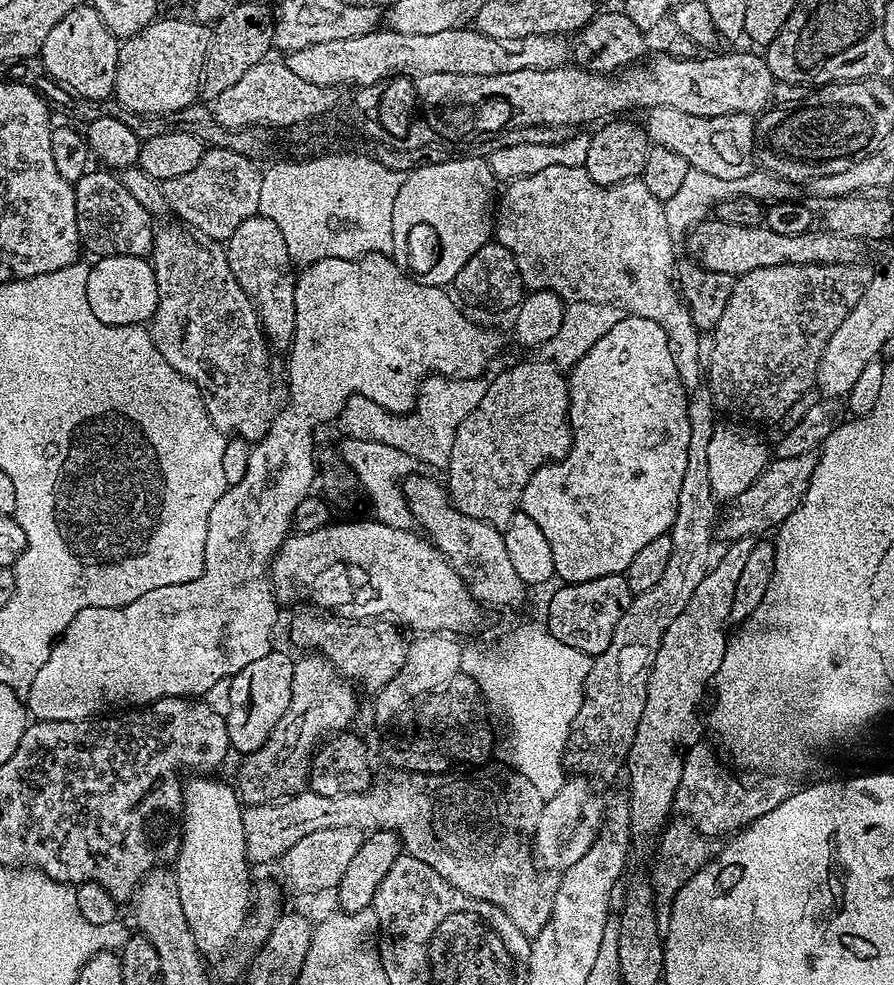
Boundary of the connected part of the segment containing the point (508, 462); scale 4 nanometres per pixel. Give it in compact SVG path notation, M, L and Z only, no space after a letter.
M548 359L524 360L521 364L516 364L513 368L508 368L505 372L498 373L496 377L491 377L488 380L486 394L482 394L482 402L478 402L478 406L474 406L474 410L470 410L470 414L466 414L466 422L462 422L462 426L458 426L458 434L454 434L454 450L450 450L450 462L446 469L446 475L448 475L446 491L449 497L452 498L464 496L465 505L463 504L463 507L470 510L471 515L481 518L489 515L487 513L488 508L494 507L496 500L501 500L501 521L506 522L518 511L522 490L526 490L526 482L530 482L530 478L543 464L551 464L560 460L570 449L572 449L572 429L568 422L568 381L565 373Z

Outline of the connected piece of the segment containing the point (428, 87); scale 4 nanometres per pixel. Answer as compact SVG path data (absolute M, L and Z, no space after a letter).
M664 52L664 54L658 54L652 57L646 64L641 63L635 65L634 67L623 69L619 75L618 74L603 74L603 73L593 73L587 72L579 66L573 66L570 64L565 64L562 67L551 68L550 70L516 70L513 73L505 74L451 74L446 71L438 71L437 74L430 74L429 72L419 73L414 80L414 86L416 90L417 99L428 108L431 108L434 103L442 102L442 100L448 100L448 98L460 98L460 100L478 100L478 98L484 98L486 94L502 94L506 96L512 106L516 108L514 111L515 123L522 125L532 125L532 124L552 124L552 125L570 125L572 127L580 126L586 122L592 122L598 120L597 122L624 114L626 110L632 108L641 108L641 110L647 110L650 108L657 108L658 106L666 106L670 109L676 109L685 111L686 114L693 114L699 117L722 117L723 114L728 114L730 112L746 112L749 114L760 114L765 111L773 103L774 93L776 91L777 81L770 74L770 66L768 65L767 59L763 55L755 56L752 52L728 52L726 54L718 54L716 56L701 56L696 59L678 59L674 57L670 52Z

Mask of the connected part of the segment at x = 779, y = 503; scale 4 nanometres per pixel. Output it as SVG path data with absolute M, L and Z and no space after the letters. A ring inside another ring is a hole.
M811 452L798 454L798 458L773 459L744 493L727 505L728 513L725 516L723 513L718 520L719 539L721 536L724 542L731 542L747 536L760 538L779 528L783 520L798 510L812 480L816 461L817 457Z

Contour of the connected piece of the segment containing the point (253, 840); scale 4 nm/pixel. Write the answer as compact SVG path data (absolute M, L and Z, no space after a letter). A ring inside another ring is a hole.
M388 766L385 767L385 772L377 771L373 775L367 792L335 792L334 795L327 796L326 794L318 794L311 790L305 790L299 792L296 796L289 796L288 799L281 800L275 804L253 804L245 807L242 826L246 832L248 859L253 865L268 864L271 860L272 863L279 861L280 857L290 850L290 846L295 846L297 842L302 842L302 838L306 838L306 834L314 834L314 830L358 828L364 834L394 832L399 836L403 851L407 855L418 858L418 862L426 862L426 866L430 866L435 872L442 874L442 878L446 878L446 882L450 882L450 886L462 890L462 894L470 894L470 898L478 898L479 900L485 900L494 906L498 906L510 918L510 922L514 922L514 926L518 926L518 930L522 930L524 936L535 938L546 926L547 920L551 916L553 902L553 893L550 891L550 888L548 890L547 886L544 885L544 880L540 877L542 875L541 869L534 859L536 827L538 826L538 818L542 818L545 800L542 798L542 794L538 794L538 789L530 783L529 779L522 778L522 774L518 774L512 768L507 766L499 766L500 768L488 767L480 766L475 770L449 770L446 772L407 772L401 768Z

